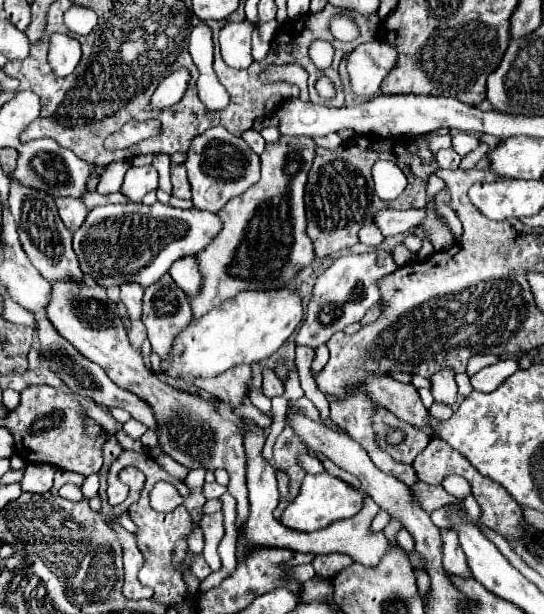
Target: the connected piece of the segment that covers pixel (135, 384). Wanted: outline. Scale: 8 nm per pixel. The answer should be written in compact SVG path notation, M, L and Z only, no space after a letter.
M57 280L51 284L51 304L45 308L45 316L81 356L87 356L87 360L99 364L117 386L135 392L153 408L159 422L159 444L173 460L187 468L225 468L229 472L228 492L237 500L237 526L241 526L249 512L245 486L247 452L243 452L243 436L235 422L223 418L201 396L175 390L145 368L139 352L133 350L127 342L127 332L123 320L117 314L117 304L107 298L105 288L99 288L97 284L89 286L87 282L71 284L71 280Z

